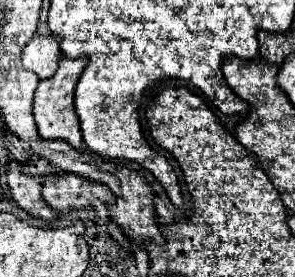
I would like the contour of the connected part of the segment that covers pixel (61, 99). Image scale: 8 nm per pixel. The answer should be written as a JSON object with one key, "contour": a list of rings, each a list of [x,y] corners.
{"contour":[[[63,57],[57,73],[39,83],[39,87],[35,91],[35,101],[33,101],[33,117],[39,127],[39,135],[47,140],[63,139],[79,151],[85,151],[85,145],[79,119],[77,119],[75,107],[73,107],[73,93],[75,93],[75,85],[77,85],[83,69],[87,67],[87,61],[89,61],[87,57],[79,57],[79,59]]]}

